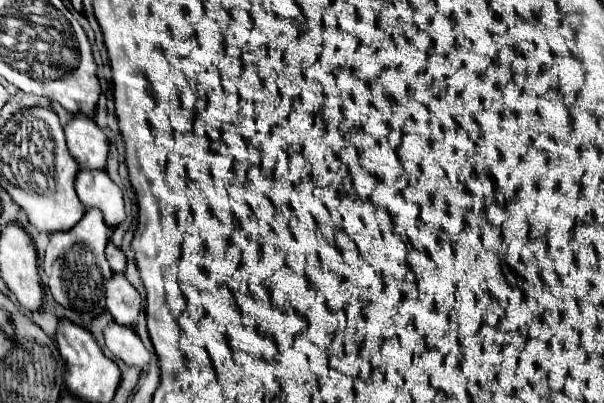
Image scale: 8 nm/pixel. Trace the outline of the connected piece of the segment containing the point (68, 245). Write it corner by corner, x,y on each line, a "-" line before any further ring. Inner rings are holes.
87,209
83,219
73,229
65,233
51,233
43,269
49,277
47,287
61,307
89,313
93,317
105,311
105,281
113,275
105,259
105,245
109,243
109,235
111,229
105,225
99,209

